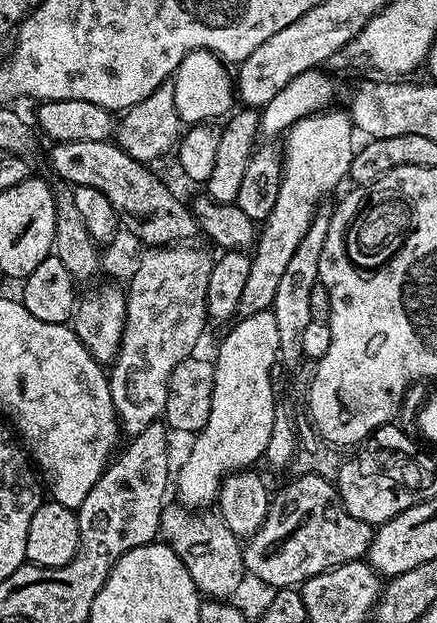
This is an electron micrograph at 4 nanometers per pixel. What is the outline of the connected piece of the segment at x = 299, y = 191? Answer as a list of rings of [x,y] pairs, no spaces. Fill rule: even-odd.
[[[326,110],[316,116],[308,116],[295,122],[284,133],[281,185],[275,198],[271,214],[259,228],[255,240],[255,251],[251,256],[251,274],[247,274],[247,286],[243,286],[243,298],[239,309],[241,316],[272,309],[275,290],[291,263],[303,234],[311,226],[318,208],[322,207],[324,196],[329,196],[349,175],[353,161],[355,129],[348,111]]]

